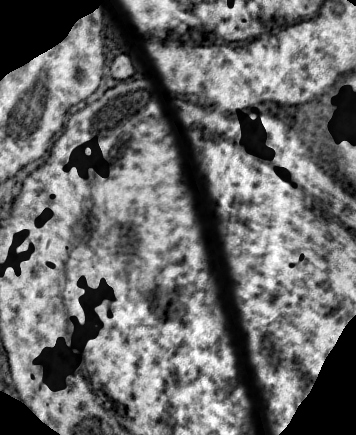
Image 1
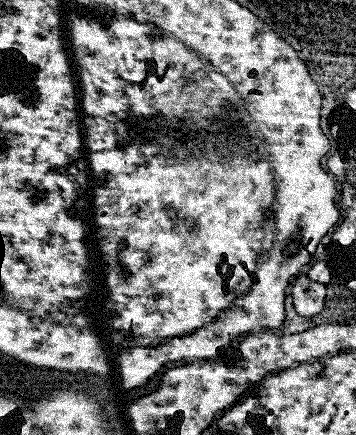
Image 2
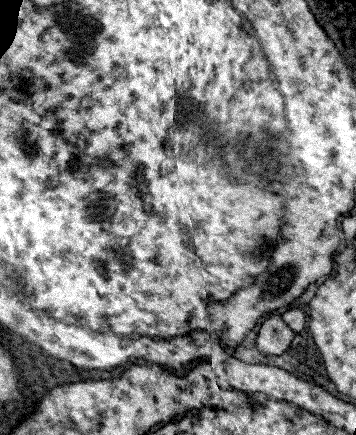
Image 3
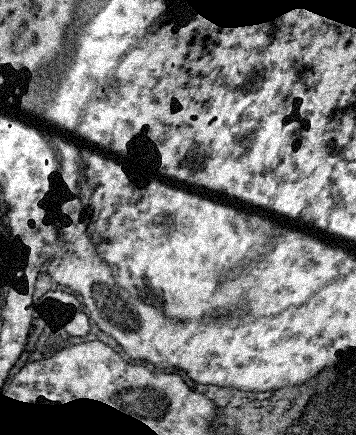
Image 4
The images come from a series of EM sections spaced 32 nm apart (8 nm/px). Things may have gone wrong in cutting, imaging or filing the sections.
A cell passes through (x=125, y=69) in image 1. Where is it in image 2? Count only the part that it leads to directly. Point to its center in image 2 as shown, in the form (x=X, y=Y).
(x=320, y=273)

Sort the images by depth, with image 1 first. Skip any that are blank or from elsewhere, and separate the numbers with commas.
1, 4, 3, 2

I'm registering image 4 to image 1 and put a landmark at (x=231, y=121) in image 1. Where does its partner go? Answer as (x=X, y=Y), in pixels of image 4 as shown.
(x=65, y=159)

